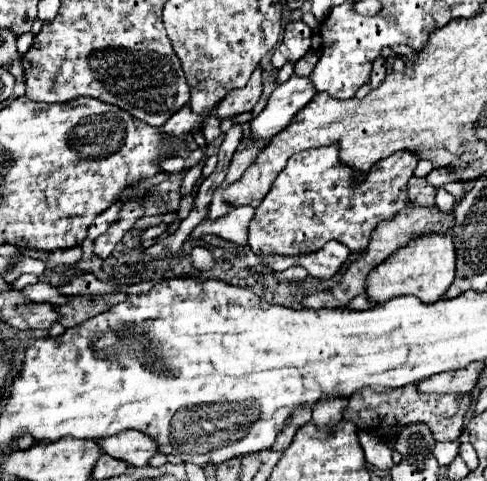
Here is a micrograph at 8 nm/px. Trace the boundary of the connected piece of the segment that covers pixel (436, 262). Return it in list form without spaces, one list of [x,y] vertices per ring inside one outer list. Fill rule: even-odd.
[[[425,234],[393,252],[367,278],[367,294],[373,304],[383,304],[399,294],[415,294],[423,302],[437,302],[455,278],[455,244],[451,234]]]

